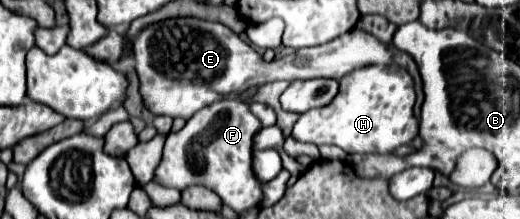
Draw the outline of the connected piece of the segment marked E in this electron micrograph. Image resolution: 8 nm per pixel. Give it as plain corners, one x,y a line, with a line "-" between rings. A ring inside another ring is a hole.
167,18
149,24
133,40
135,68
141,80
141,96
153,114
189,120
195,112
223,96
239,96
251,86
261,86
275,80
311,80
335,78
341,80
351,70
371,64
391,64
391,44
377,42
363,30
351,30
333,42
301,48
281,60
265,62
249,44
223,24
201,18

